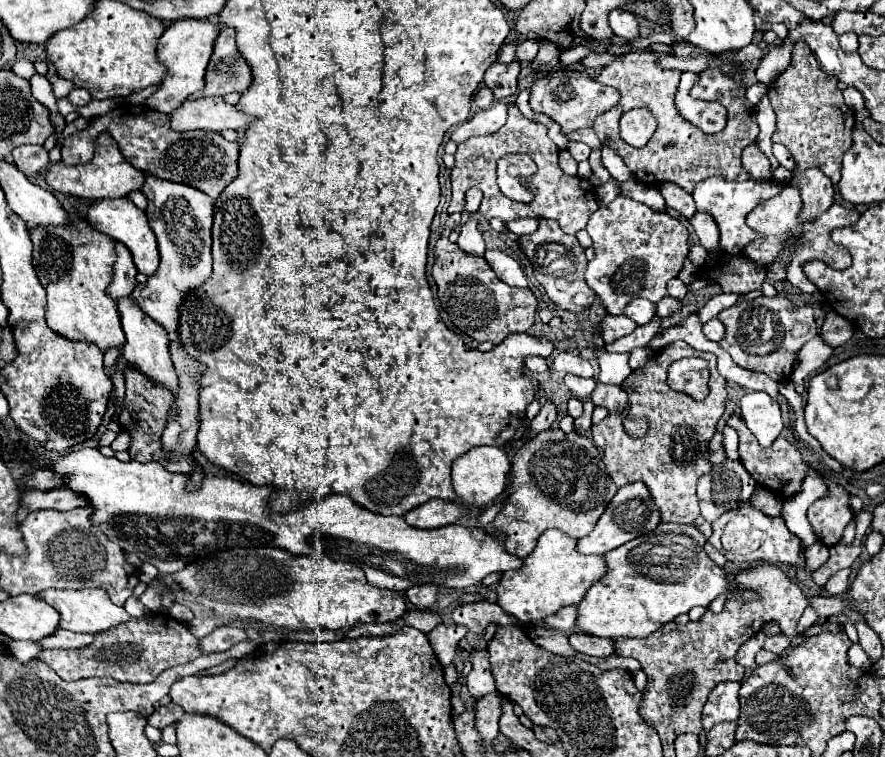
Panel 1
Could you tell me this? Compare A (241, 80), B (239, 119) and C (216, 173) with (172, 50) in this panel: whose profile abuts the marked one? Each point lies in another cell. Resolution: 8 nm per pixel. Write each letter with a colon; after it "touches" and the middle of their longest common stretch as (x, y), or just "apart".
A: touches (207, 65)
B: touches (177, 107)
C: touches (155, 110)

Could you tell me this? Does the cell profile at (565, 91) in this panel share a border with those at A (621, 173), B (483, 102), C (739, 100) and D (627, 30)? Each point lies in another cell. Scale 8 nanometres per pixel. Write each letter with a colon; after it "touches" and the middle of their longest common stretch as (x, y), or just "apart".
A: apart
B: apart
C: touches (617, 101)
D: apart

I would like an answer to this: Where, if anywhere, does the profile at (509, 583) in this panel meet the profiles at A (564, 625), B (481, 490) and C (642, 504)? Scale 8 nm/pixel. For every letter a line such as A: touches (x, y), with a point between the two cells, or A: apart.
A: touches (556, 612)
B: apart
C: touches (583, 553)

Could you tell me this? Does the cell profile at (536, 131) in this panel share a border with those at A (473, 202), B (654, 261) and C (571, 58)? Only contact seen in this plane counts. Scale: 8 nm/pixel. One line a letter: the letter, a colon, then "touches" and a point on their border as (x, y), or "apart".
A: touches (481, 198)
B: touches (590, 216)
C: apart

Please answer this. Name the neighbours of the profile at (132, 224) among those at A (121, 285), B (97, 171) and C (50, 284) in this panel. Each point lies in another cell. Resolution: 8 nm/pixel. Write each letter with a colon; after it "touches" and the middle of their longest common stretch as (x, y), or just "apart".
A: touches (130, 253)
B: touches (110, 197)
C: touches (100, 230)

